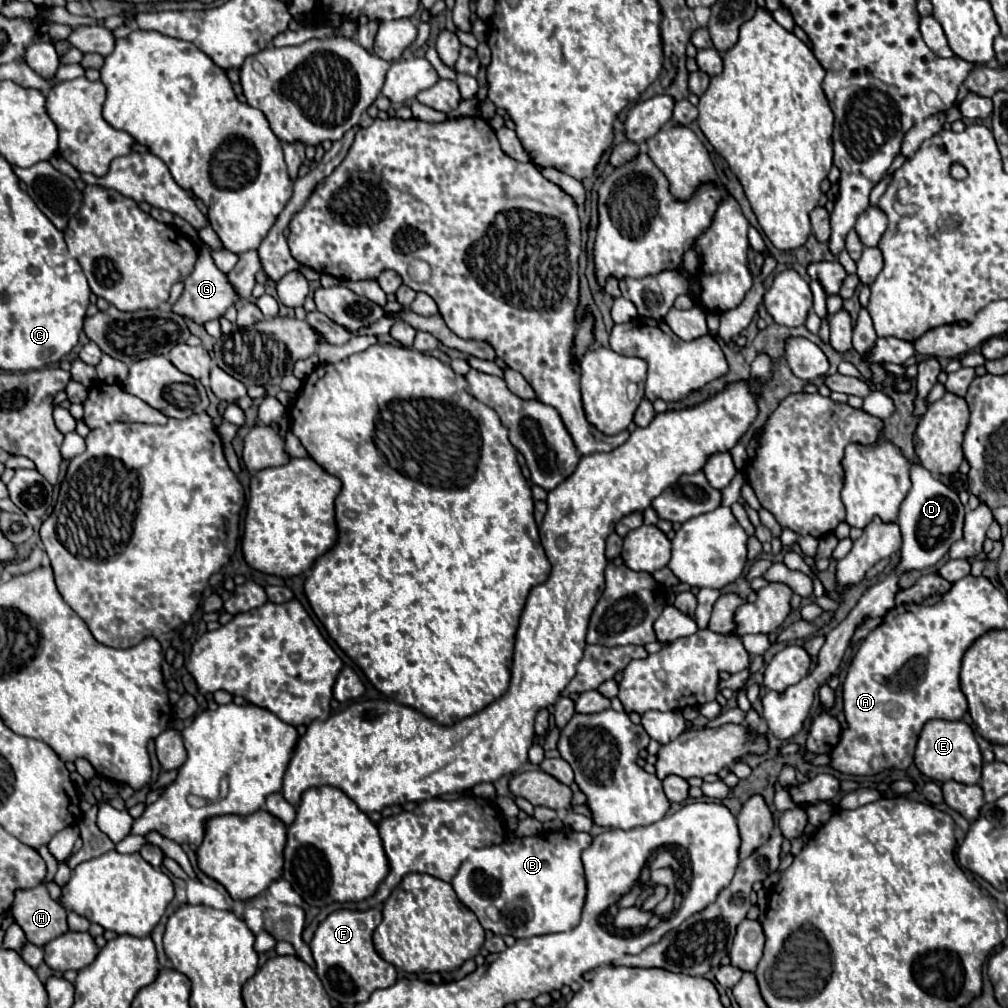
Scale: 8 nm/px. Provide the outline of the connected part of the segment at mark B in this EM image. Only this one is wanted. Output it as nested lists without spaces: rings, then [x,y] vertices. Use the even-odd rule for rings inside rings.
[[[563,828],[553,832],[543,832],[531,838],[515,838],[513,842],[503,842],[499,846],[487,846],[475,850],[459,868],[453,878],[453,890],[459,900],[475,912],[481,926],[493,934],[511,934],[513,938],[529,938],[537,934],[569,932],[579,924],[581,908],[585,904],[585,874],[581,864],[581,852],[593,842],[591,834],[575,832]],[[485,876],[499,888],[499,900],[507,902],[511,914],[501,914],[499,922],[487,916],[487,908],[493,906],[489,898],[489,884]]]

